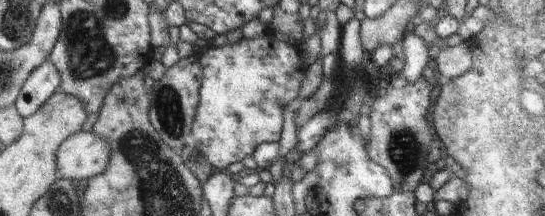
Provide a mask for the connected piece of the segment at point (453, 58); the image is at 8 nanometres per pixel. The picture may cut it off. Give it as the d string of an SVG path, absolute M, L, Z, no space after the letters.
M467 42L456 47L441 47L432 65L441 80L454 79L472 70L473 55Z

